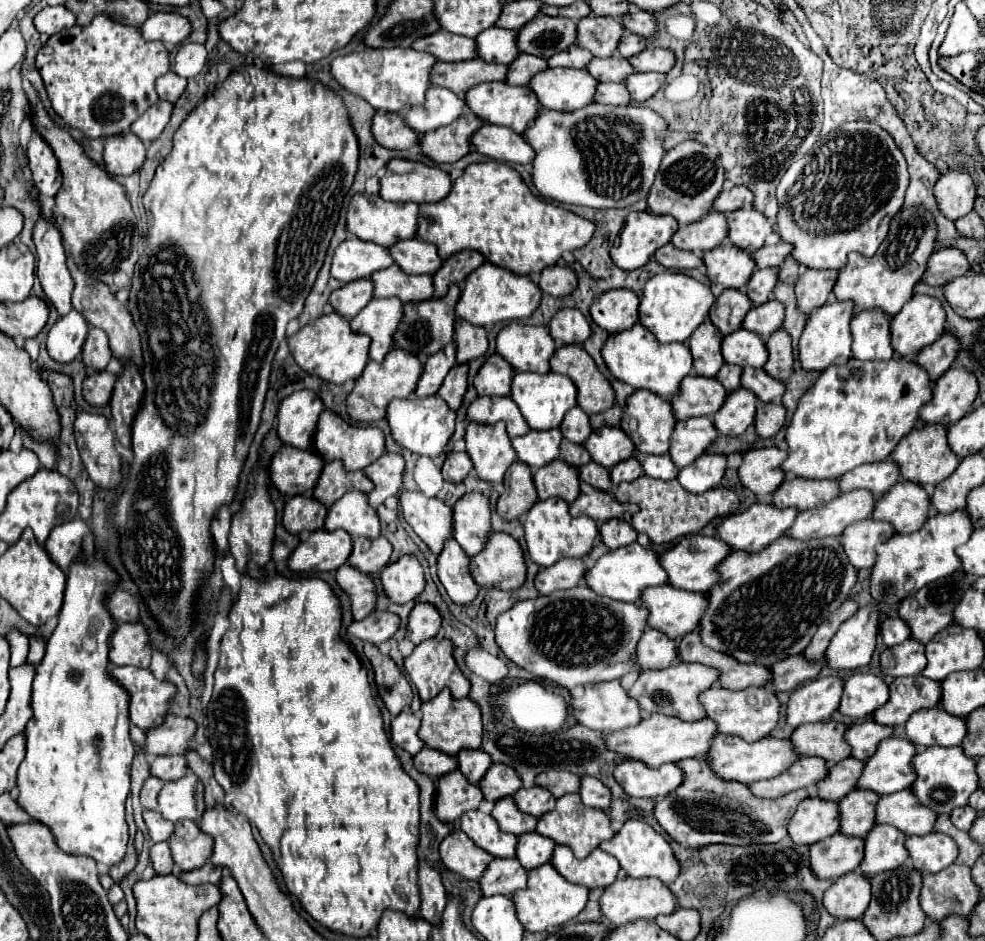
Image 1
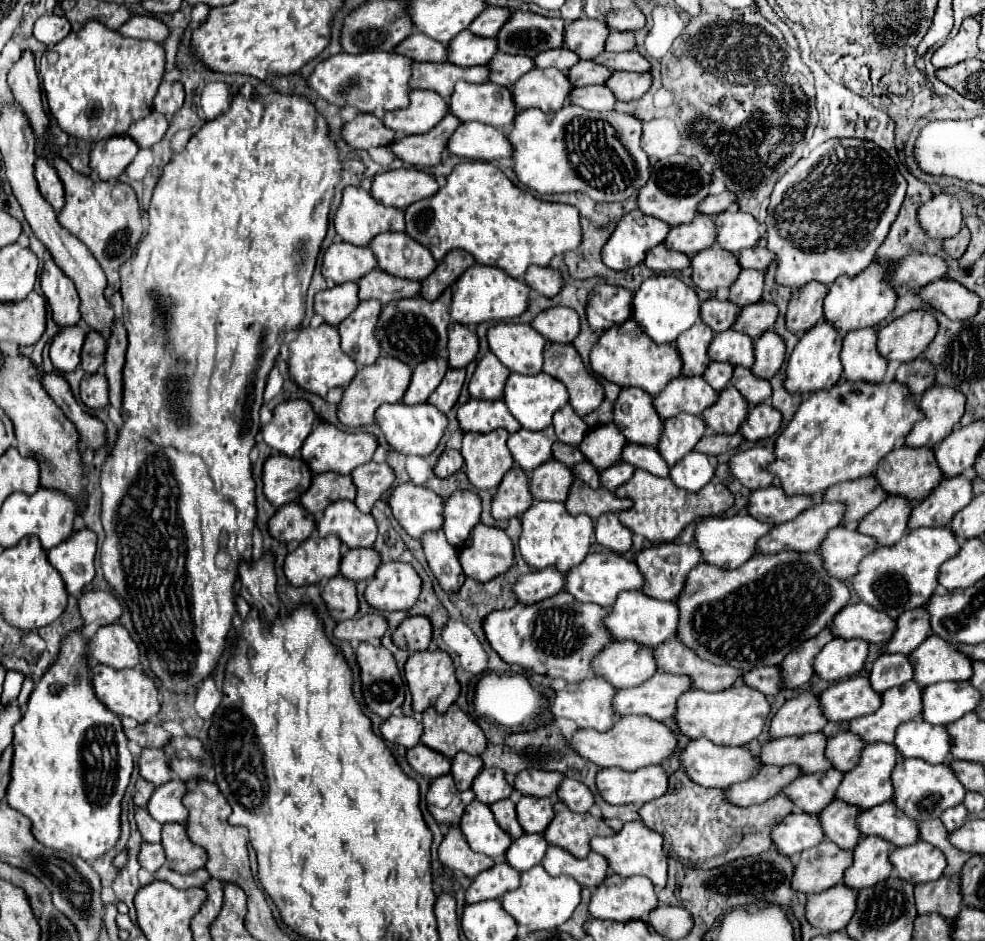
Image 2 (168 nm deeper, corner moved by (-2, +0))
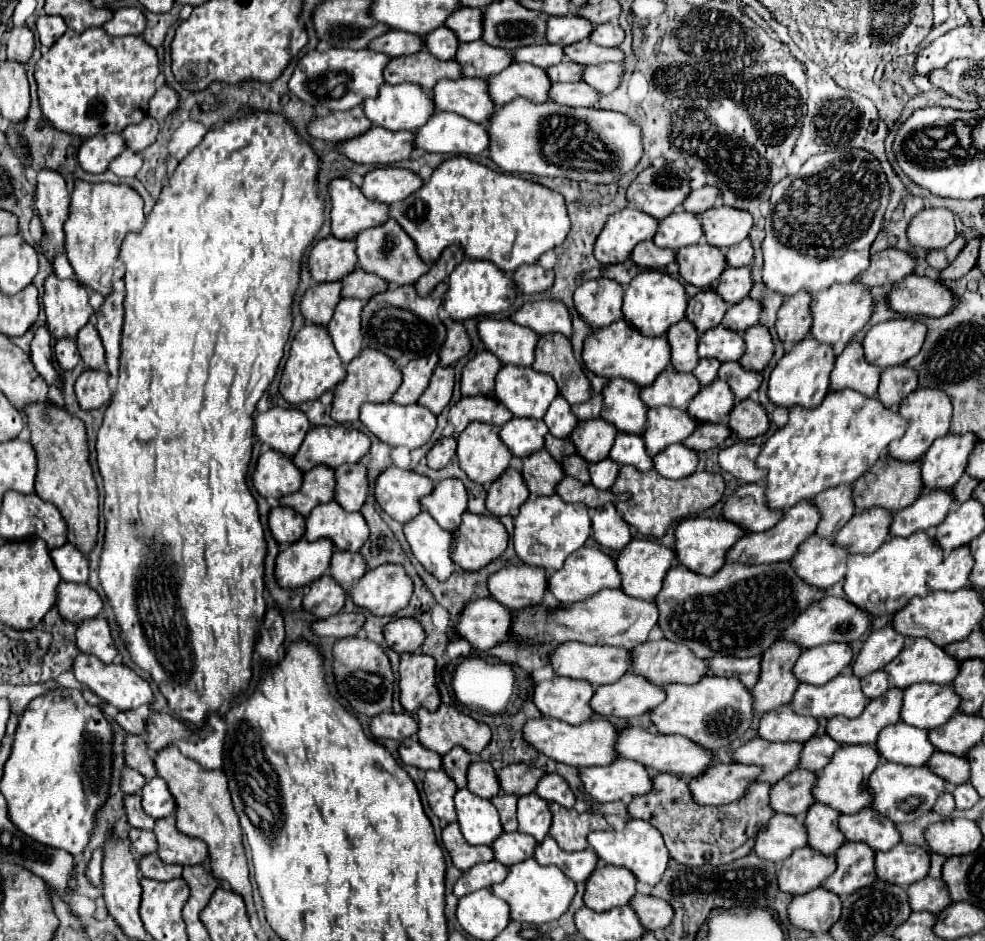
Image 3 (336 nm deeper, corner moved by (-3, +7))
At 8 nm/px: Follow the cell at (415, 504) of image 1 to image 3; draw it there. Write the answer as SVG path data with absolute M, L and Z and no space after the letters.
M396 466L386 468L374 484L374 498L380 508L400 524L406 524L414 512L420 512L422 506L418 500L422 494L430 494L434 482L412 470L402 470Z

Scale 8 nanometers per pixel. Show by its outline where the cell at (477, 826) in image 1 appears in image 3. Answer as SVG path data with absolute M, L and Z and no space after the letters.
M462 788L454 794L456 814L460 832L468 844L492 844L504 830L500 826L498 810L490 804L490 800L482 800Z

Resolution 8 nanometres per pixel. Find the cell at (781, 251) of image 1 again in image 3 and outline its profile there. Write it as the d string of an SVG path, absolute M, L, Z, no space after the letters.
M748 238L730 246L730 250L726 252L728 266L750 266L752 258L754 258L754 250L752 250L752 244Z

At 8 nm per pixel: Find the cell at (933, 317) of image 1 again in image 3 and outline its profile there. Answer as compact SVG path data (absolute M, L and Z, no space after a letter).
M896 318L868 330L862 348L868 364L878 368L900 366L922 348L926 326L912 318Z

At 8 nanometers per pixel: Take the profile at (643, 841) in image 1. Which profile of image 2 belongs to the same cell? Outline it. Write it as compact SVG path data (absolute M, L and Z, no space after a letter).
M629 821L623 825L619 833L613 837L593 837L591 849L603 855L609 861L609 867L623 877L631 875L645 875L657 887L665 887L667 883L667 853L663 851L663 839L653 829L645 827L641 821Z

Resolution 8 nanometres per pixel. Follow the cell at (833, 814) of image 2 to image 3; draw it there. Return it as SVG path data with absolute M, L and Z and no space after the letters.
M812 804L804 818L808 846L824 856L832 856L842 844L842 832L838 832L838 814L822 804Z

